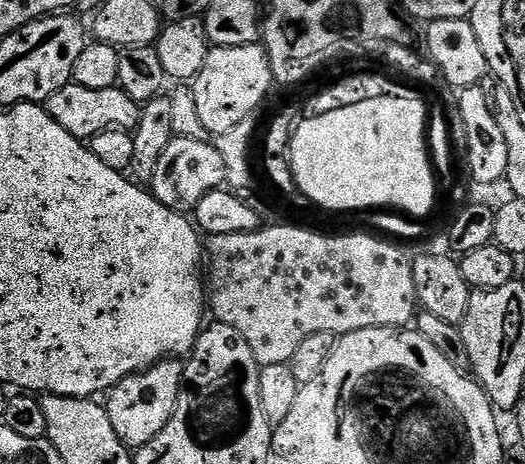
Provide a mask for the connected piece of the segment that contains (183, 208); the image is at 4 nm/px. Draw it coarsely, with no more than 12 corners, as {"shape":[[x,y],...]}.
{"shape":[[174,136],[149,188],[182,214],[226,183],[210,141]]}

